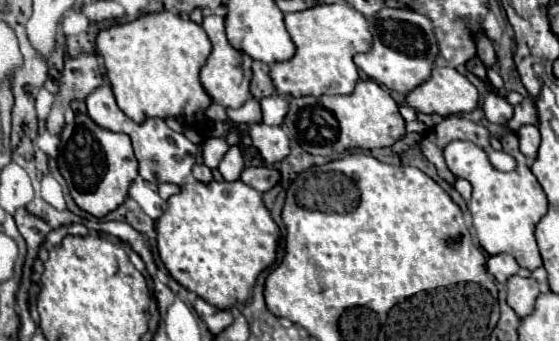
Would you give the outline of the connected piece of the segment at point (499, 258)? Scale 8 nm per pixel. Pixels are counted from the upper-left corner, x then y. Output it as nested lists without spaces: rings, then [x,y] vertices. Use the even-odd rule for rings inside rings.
[[[496,254],[496,256],[490,256],[488,262],[488,272],[494,276],[494,280],[498,280],[500,284],[506,284],[506,280],[514,274],[518,274],[520,266],[518,262],[510,256],[510,254]]]

